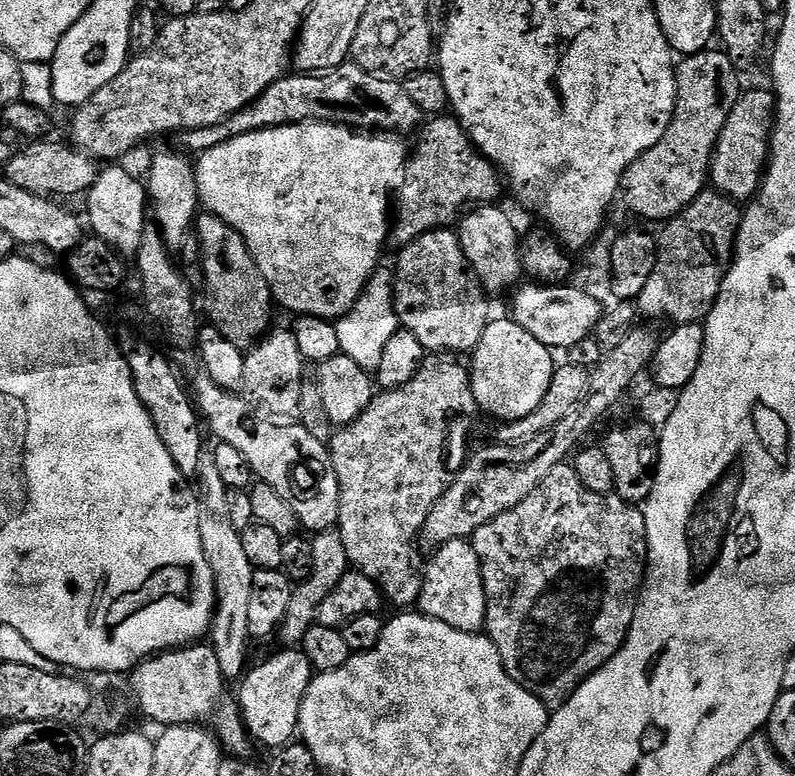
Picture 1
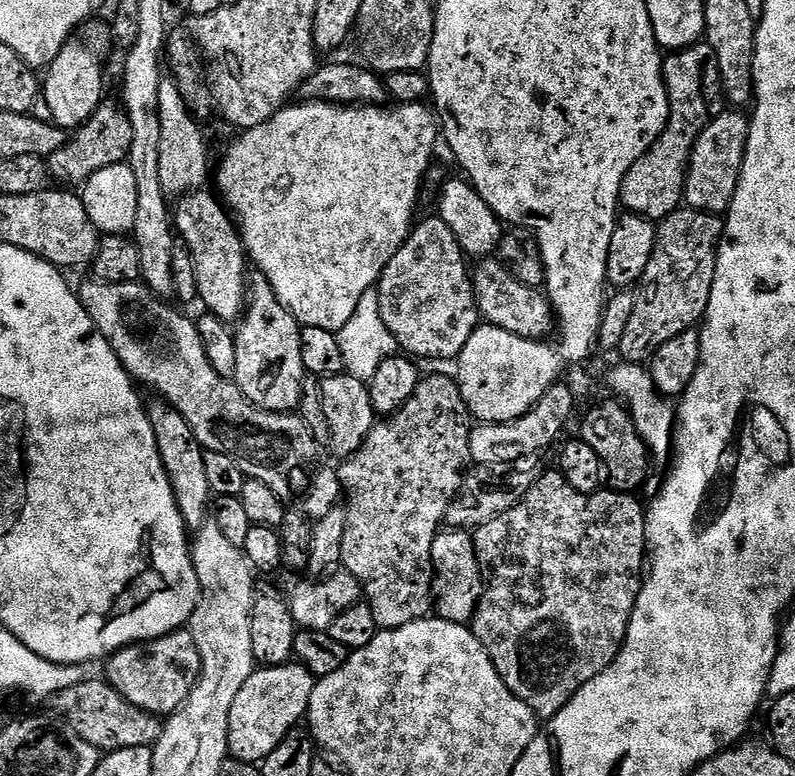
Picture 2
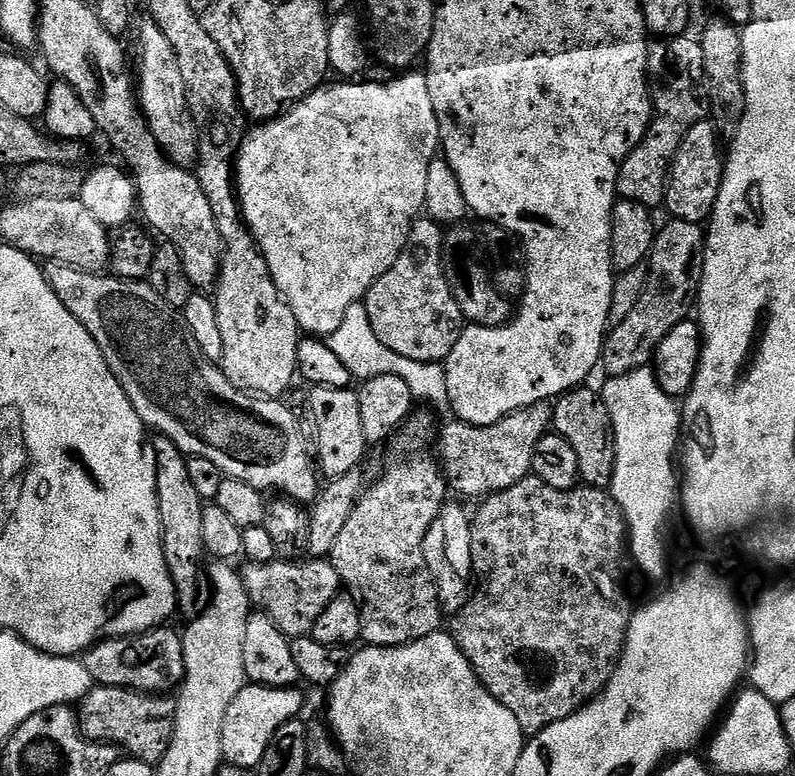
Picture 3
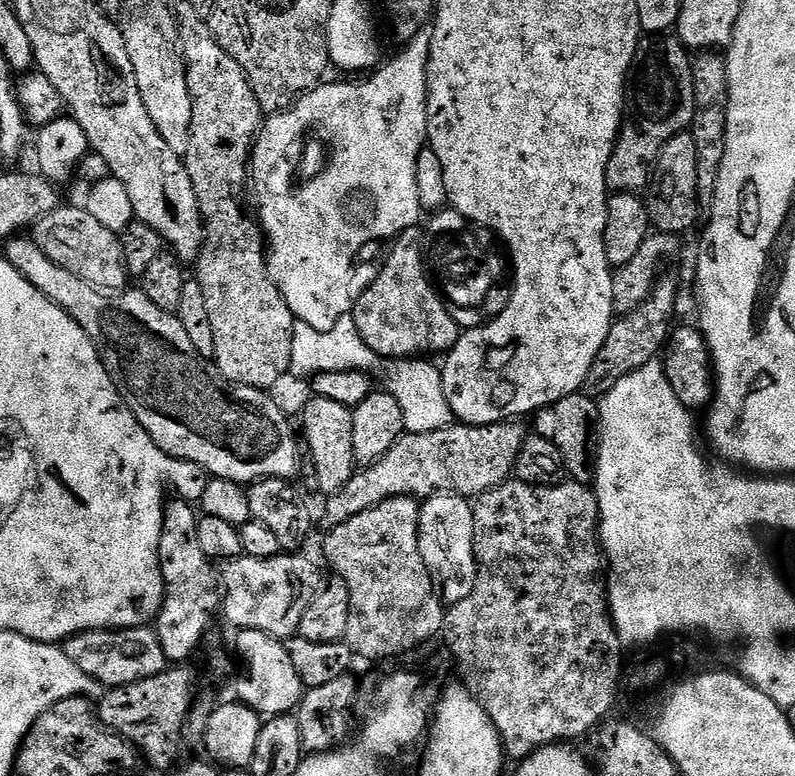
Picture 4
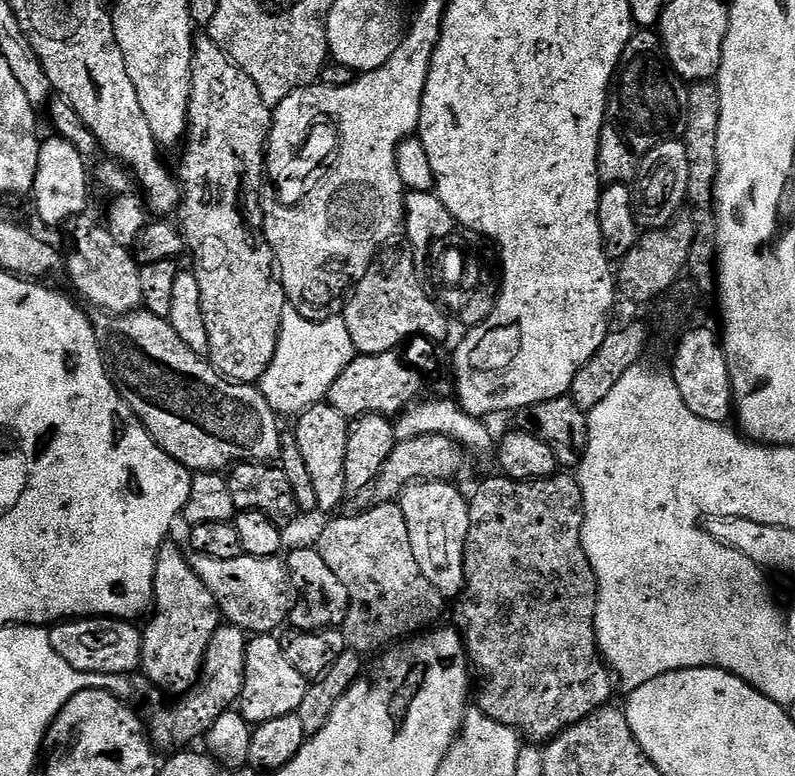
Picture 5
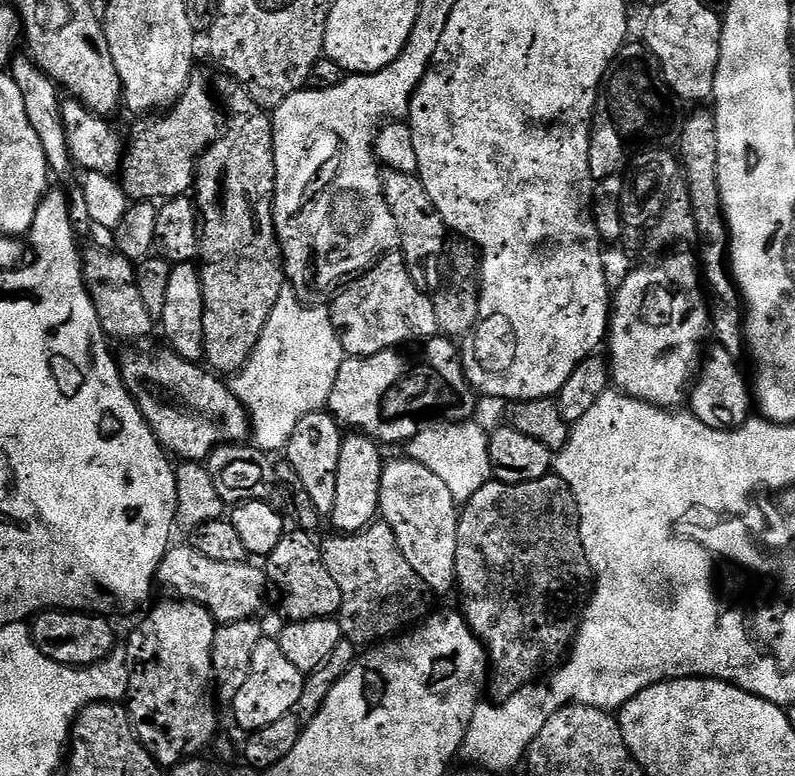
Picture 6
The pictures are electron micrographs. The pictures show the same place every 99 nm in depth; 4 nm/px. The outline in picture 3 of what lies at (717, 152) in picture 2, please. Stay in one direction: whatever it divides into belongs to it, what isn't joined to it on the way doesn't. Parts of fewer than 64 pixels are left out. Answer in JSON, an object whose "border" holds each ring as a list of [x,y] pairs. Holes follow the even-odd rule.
{"border":[[[701,118],[690,131],[686,134],[686,138],[682,142],[682,146],[678,146],[678,154],[672,160],[672,166],[668,173],[668,186],[664,193],[664,204],[666,205],[666,209],[668,208],[668,216],[681,220],[682,222],[690,222],[691,224],[699,224],[703,225],[705,221],[709,219],[712,215],[712,211],[714,210],[714,206],[718,202],[718,190],[722,186],[722,178],[724,177],[724,162],[725,157],[722,155],[722,148],[720,152],[720,140],[716,137],[716,128],[717,125],[715,123],[709,122],[707,119]]]}

